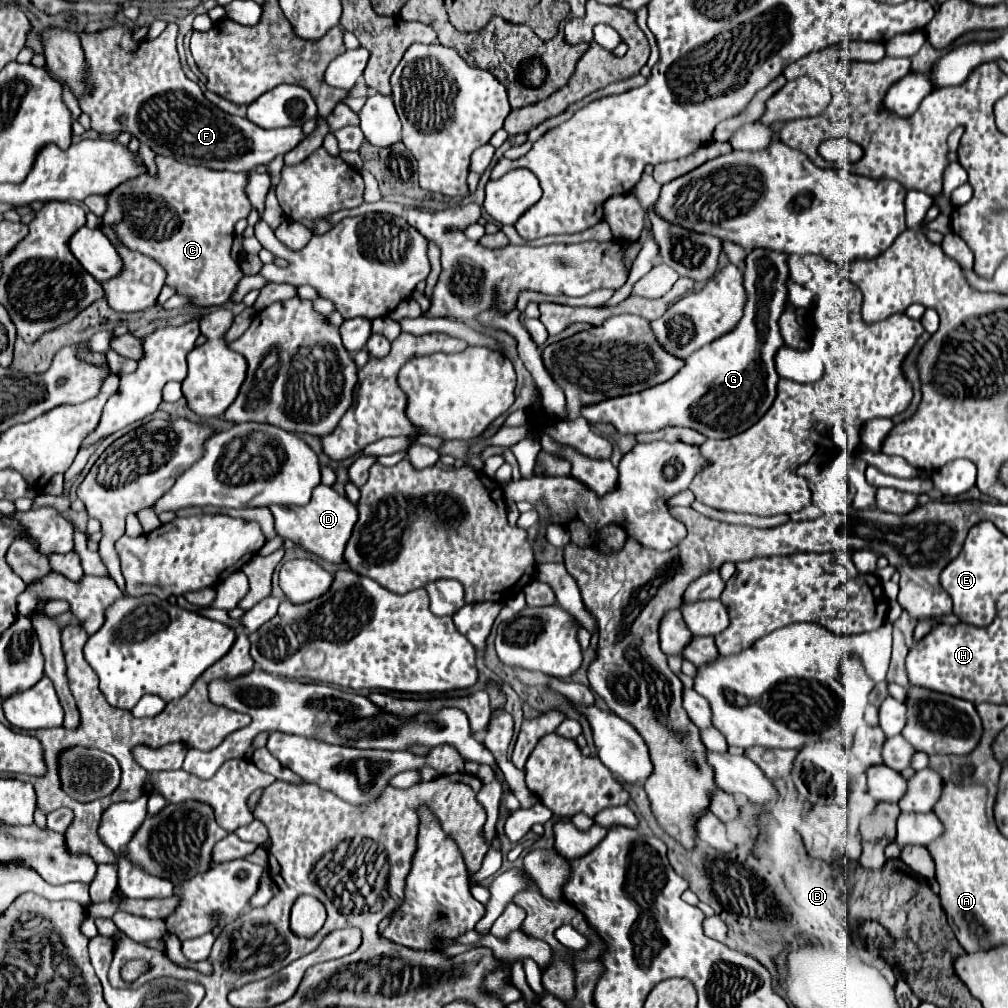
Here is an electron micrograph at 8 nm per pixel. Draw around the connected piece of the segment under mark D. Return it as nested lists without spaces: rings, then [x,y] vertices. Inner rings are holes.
[[[319,484],[313,490],[311,502],[307,506],[271,506],[271,512],[279,536],[293,540],[297,546],[301,546],[303,550],[315,554],[325,562],[331,564],[345,562],[343,558],[345,544],[349,542],[349,536],[357,522],[357,506],[351,504],[345,496],[339,496],[333,488]]]

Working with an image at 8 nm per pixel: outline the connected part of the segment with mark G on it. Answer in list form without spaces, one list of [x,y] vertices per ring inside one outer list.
[[[761,248],[751,250],[745,258],[745,290],[749,296],[745,314],[743,314],[741,322],[729,334],[725,334],[725,336],[717,338],[715,342],[693,352],[687,358],[685,366],[673,378],[669,378],[665,384],[657,384],[653,388],[647,388],[645,392],[609,398],[599,404],[587,406],[581,410],[581,416],[589,424],[597,424],[597,422],[613,424],[617,428],[617,432],[621,432],[621,434],[657,432],[665,426],[689,426],[707,438],[729,438],[729,436],[735,436],[735,434],[747,430],[749,426],[753,426],[771,408],[775,394],[777,394],[779,374],[775,372],[773,358],[775,358],[775,352],[783,346],[783,338],[781,338],[777,322],[779,322],[779,316],[785,306],[785,298],[787,298],[785,280],[789,278],[789,270],[787,270],[785,260],[787,260],[787,254],[781,254],[781,252],[761,250]]]

